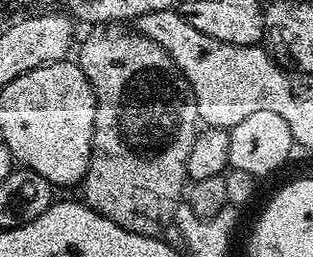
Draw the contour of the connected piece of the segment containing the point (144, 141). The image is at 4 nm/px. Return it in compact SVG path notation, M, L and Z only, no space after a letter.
M114 22L106 26L96 27L92 32L95 33L84 44L82 41L77 48L77 63L79 68L85 74L85 78L89 78L89 82L95 88L93 148L91 149L89 170L85 174L81 185L81 191L83 191L84 196L82 196L82 199L91 207L91 211L109 218L117 228L124 228L131 233L141 234L142 236L159 236L162 233L162 228L168 227L170 229L172 227L175 211L177 211L185 196L185 185L188 183L187 163L189 162L189 150L193 150L195 135L201 131L201 121L195 95L189 86L189 82L181 74L179 67L173 62L173 58L169 58L169 54L165 54L165 50L161 50L161 46L157 46L157 42L145 38L134 27Z

